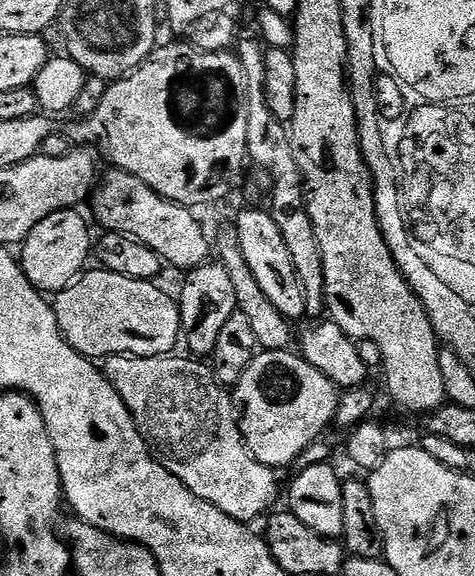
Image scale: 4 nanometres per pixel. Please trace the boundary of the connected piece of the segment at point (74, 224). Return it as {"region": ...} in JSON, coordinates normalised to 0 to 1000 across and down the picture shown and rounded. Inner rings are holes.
{"region":[[[145,361],[126,365],[118,372],[101,372],[67,406],[42,425],[42,457],[59,490],[91,510],[120,510],[147,498],[183,464],[181,450],[194,444],[194,410],[189,417],[189,396],[181,391],[181,382],[171,375],[171,366]]]}

